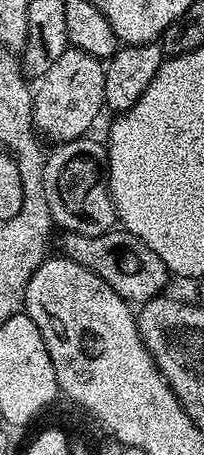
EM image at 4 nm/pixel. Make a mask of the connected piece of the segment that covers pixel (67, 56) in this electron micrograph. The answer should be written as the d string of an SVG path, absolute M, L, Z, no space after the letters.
M69 47L46 70L46 74L39 81L40 89L35 89L32 97L32 122L41 137L56 140L52 142L67 142L78 140L89 135L92 123L100 116L100 111L105 111L104 77L105 65L98 58L86 54L82 50Z

